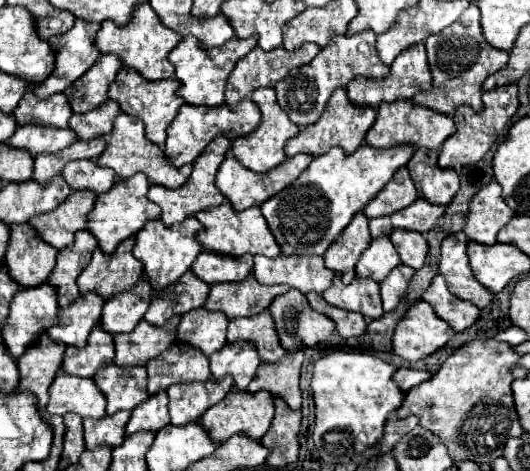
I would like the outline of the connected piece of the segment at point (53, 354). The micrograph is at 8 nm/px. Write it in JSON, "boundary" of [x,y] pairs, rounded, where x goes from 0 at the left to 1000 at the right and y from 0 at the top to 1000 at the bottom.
{"boundary":[[[87,709],[72,718],[64,735],[49,743],[45,756],[34,760],[38,815],[34,832],[57,832],[72,849],[72,866],[79,870],[91,858],[91,824],[113,786],[121,730],[98,726]]]}

